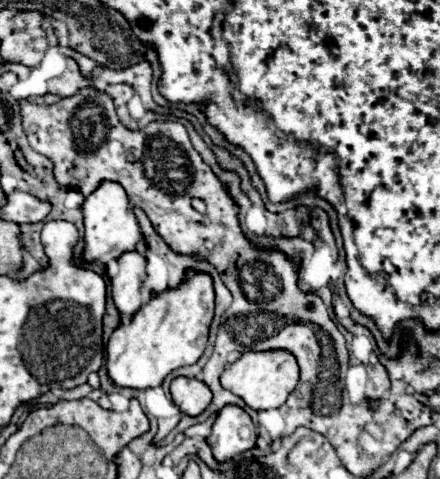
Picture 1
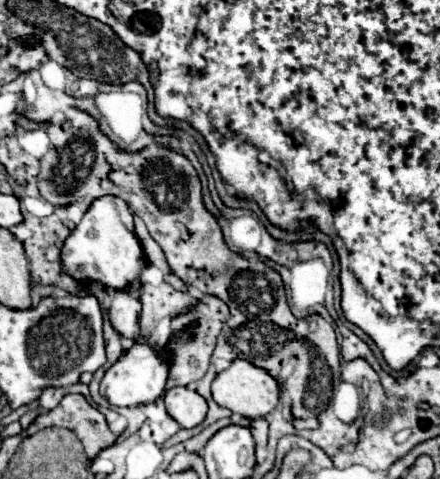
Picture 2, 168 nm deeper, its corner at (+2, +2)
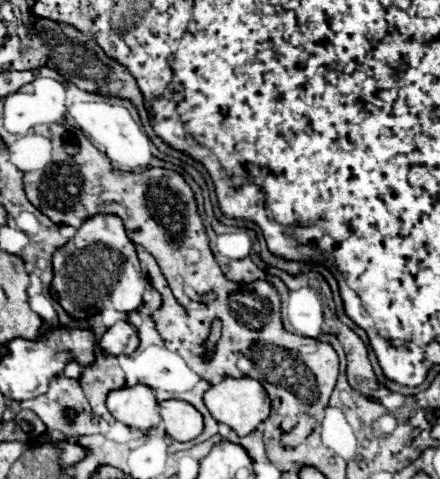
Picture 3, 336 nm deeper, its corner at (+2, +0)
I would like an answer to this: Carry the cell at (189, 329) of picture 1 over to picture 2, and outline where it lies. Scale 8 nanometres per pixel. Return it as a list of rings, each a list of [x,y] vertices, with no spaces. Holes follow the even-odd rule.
[[[134,342],[134,346],[128,352],[124,352],[122,358],[102,378],[100,394],[112,406],[120,406],[120,408],[152,404],[164,394],[168,368],[170,364],[162,354],[154,354],[154,350],[150,350],[150,346],[142,346],[142,342]]]

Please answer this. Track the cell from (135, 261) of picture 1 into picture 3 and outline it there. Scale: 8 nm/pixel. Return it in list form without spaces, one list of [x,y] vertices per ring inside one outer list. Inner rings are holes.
[[[118,320],[116,324],[112,324],[102,340],[100,340],[100,346],[106,354],[112,354],[112,356],[118,356],[118,354],[132,354],[136,348],[138,348],[140,340],[138,340],[138,332],[136,328],[126,322],[126,320]]]

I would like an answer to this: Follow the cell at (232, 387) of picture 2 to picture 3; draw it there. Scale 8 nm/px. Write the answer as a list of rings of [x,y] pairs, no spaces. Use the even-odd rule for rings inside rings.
[[[226,376],[220,384],[214,384],[214,386],[210,386],[206,390],[204,402],[206,402],[210,414],[214,416],[214,420],[218,420],[220,424],[230,426],[240,436],[246,436],[252,430],[256,430],[256,426],[260,422],[264,422],[268,418],[268,414],[270,414],[268,392],[262,388],[262,384],[258,380],[254,380],[250,376],[240,376],[240,378]]]

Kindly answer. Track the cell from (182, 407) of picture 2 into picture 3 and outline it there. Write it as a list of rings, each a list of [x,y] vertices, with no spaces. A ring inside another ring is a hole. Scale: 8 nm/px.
[[[184,400],[160,402],[160,416],[162,416],[162,426],[166,434],[178,442],[194,440],[204,428],[202,414]]]

